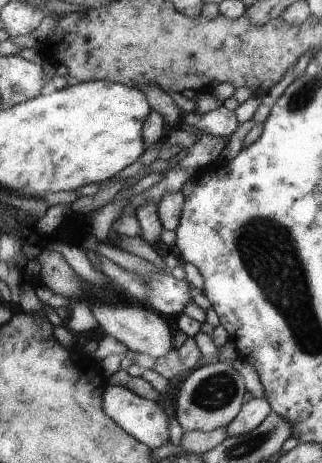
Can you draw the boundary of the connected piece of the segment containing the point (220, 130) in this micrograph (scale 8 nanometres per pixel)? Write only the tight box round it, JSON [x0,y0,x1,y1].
[183,106,240,138]

